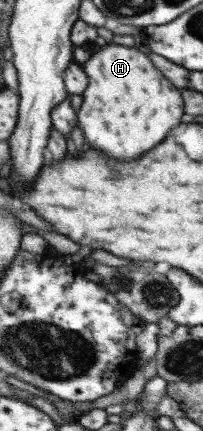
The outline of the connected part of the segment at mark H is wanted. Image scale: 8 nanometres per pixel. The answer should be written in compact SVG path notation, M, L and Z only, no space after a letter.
M107 44L92 53L81 67L87 83L80 95L80 108L76 110L76 125L81 127L89 147L107 157L129 161L139 157L141 151L155 147L165 139L169 129L179 125L183 113L179 91L163 79L147 55L137 48Z

